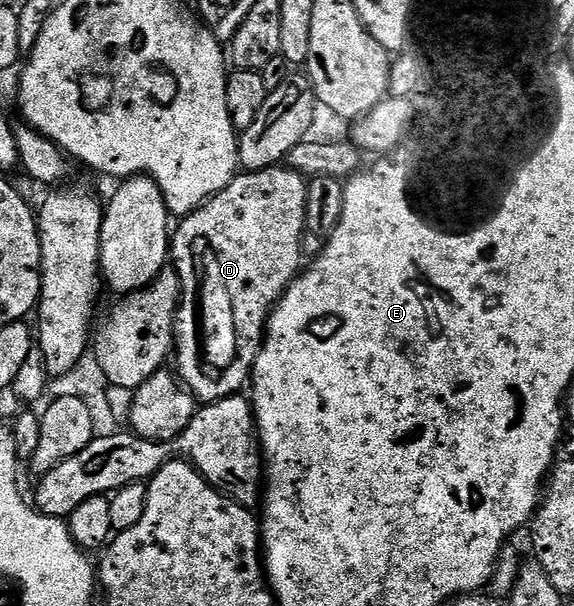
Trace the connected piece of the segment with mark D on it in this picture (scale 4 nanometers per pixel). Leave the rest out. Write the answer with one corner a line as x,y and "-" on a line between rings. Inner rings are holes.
287,167
244,171
233,177
221,193
183,218
177,229
175,226
170,253
173,258
184,258
174,265
182,290
175,319
174,369
197,402
237,396
243,390
240,388
249,384
254,363
264,348
268,319
306,261
303,237
308,184
305,177

